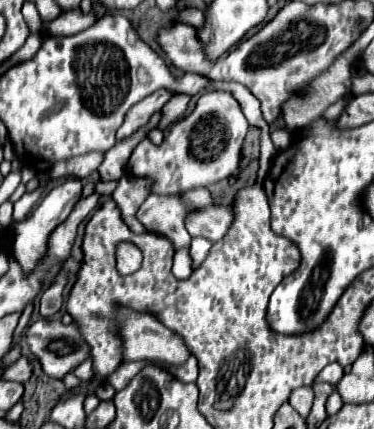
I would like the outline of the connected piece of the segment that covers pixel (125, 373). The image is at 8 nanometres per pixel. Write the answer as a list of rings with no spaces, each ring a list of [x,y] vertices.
[[[131,361],[131,363],[123,363],[115,373],[111,373],[107,377],[107,383],[111,383],[117,391],[123,391],[129,381],[145,367],[145,361]]]

